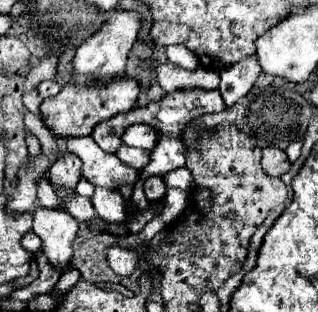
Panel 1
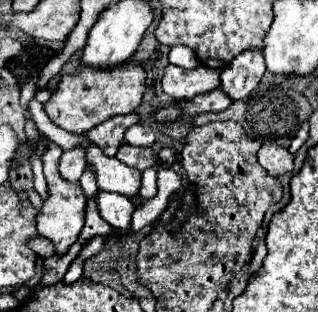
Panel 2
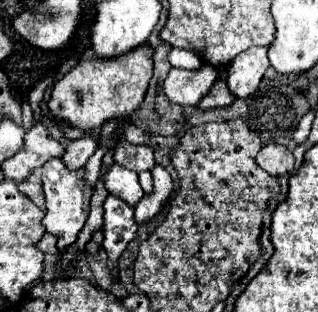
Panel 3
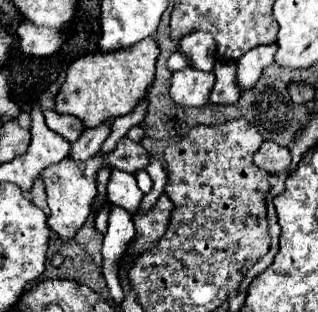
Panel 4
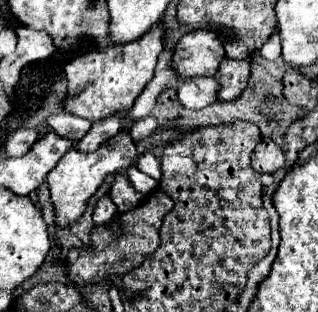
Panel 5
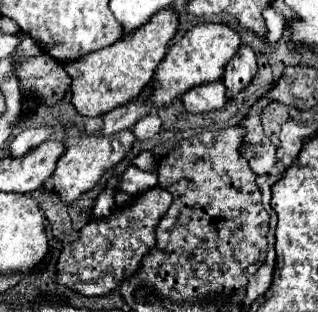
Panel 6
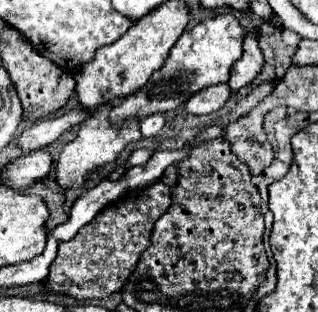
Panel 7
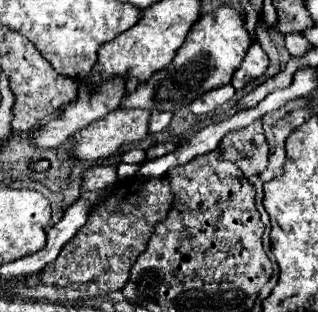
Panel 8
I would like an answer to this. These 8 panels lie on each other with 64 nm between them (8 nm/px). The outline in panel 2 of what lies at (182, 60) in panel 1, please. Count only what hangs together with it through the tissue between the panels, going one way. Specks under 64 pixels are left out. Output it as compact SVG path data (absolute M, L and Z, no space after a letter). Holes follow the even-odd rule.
M172 46L168 60L170 64L184 68L184 70L194 70L196 66L200 66L200 60L196 60L196 54L184 46Z

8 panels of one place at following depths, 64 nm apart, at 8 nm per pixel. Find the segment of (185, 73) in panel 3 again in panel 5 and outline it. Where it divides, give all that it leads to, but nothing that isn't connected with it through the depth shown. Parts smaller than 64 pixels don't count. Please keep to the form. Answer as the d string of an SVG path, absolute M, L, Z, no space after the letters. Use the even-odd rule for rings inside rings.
M196 76L188 80L178 80L176 96L182 102L182 106L200 110L216 102L216 88L218 80L214 76Z

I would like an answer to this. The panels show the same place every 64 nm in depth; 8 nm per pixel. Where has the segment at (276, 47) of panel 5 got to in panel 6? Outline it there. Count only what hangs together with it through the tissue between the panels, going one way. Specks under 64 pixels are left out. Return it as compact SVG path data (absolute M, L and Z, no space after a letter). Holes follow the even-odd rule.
M270 6L264 10L264 18L266 18L266 26L268 26L268 46L274 50L278 46L278 42L282 40L282 32L284 32L284 24L280 14L276 14L276 10Z

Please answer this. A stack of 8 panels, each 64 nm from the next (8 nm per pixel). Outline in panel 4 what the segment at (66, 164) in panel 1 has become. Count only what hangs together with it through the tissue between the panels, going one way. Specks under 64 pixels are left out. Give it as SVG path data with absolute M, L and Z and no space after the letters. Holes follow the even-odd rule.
M100 124L96 128L84 130L82 136L72 144L72 148L70 148L72 154L68 154L68 156L72 156L72 160L76 160L76 162L84 162L84 160L92 158L100 150L100 146L108 138L108 134L110 134L108 124Z

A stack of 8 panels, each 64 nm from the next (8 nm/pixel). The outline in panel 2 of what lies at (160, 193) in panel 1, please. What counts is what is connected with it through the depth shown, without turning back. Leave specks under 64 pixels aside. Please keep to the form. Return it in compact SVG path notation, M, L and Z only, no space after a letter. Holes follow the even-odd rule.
M150 168L150 170L144 170L142 174L142 188L140 188L140 198L142 200L148 200L148 198L154 198L158 192L156 188L156 168Z

